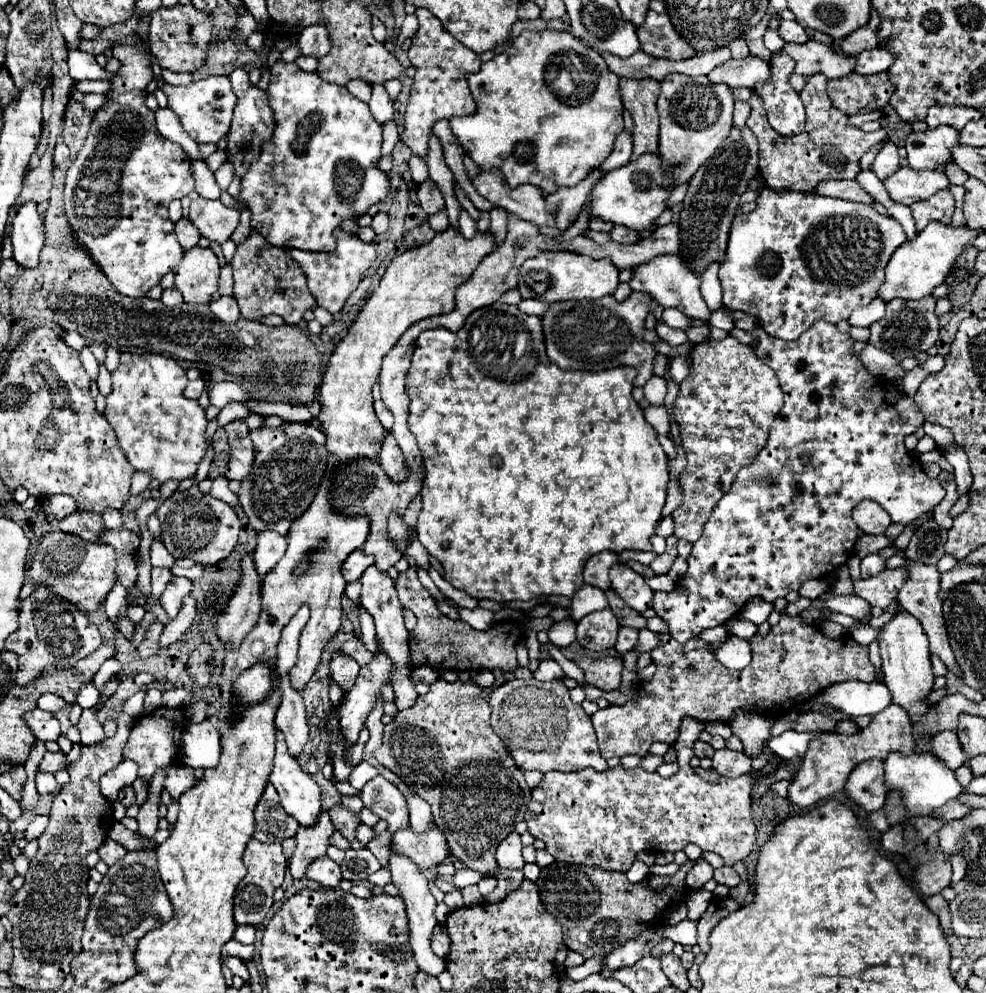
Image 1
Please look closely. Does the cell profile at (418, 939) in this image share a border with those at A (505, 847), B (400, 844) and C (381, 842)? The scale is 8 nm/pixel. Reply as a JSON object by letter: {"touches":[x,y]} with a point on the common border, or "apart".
{"A":"apart","B":{"touches":[408,857]},"C":{"touches":[389,857]}}

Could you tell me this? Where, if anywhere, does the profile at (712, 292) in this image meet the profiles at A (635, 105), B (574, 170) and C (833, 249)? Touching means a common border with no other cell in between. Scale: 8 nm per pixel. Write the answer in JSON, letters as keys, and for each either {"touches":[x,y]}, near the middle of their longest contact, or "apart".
{"A":"apart","B":"apart","C":{"touches":[720,283]}}

